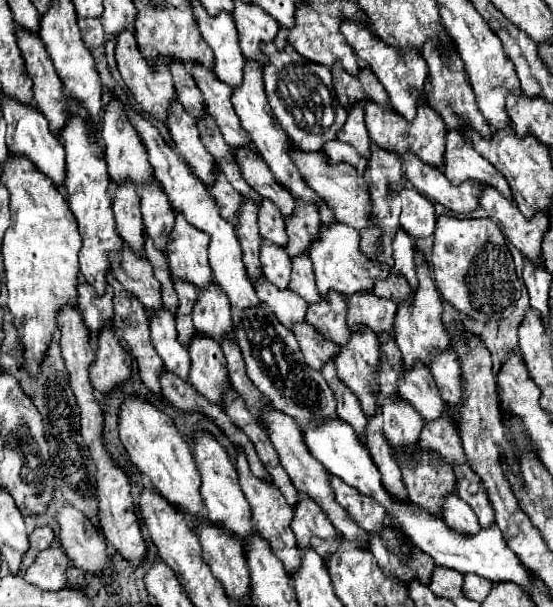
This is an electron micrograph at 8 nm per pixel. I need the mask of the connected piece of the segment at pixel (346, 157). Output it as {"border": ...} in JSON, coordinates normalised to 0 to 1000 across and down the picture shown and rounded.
{"border":[[[595,231],[588,241],[584,241],[595,267],[627,267],[635,270],[638,277],[646,277],[649,287],[660,283],[660,270],[664,264],[656,264],[656,257],[649,257],[642,250],[642,244],[635,244],[631,237],[620,237],[617,231]]]}

